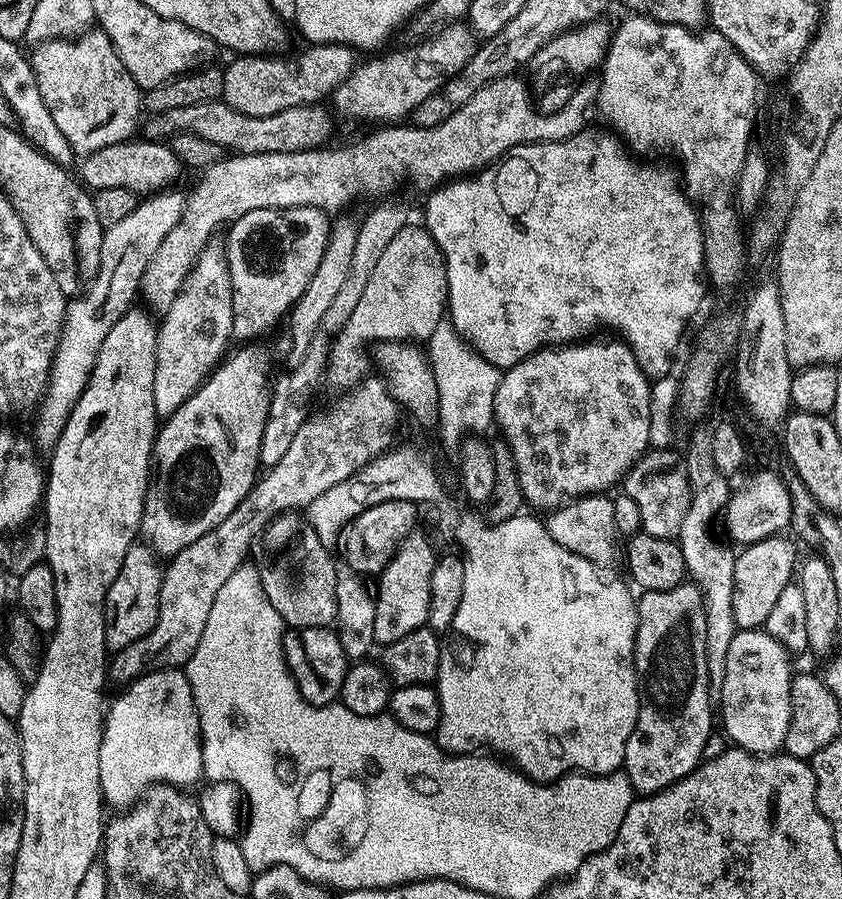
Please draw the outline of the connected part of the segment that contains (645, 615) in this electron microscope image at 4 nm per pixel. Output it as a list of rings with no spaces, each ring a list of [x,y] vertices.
[[[685,582],[674,586],[670,590],[661,592],[644,592],[639,597],[636,606],[636,674],[642,685],[640,694],[640,713],[636,719],[634,730],[626,741],[626,754],[622,771],[632,783],[633,789],[640,794],[651,794],[669,788],[671,784],[677,784],[683,776],[689,776],[696,767],[705,759],[704,747],[708,744],[708,735],[712,732],[712,716],[714,720],[714,707],[708,697],[708,674],[706,662],[706,610],[704,609],[703,594],[699,586],[693,582]]]

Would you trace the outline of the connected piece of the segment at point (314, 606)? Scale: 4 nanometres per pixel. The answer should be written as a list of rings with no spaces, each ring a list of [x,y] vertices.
[[[299,511],[281,512],[265,525],[258,537],[260,546],[260,581],[270,606],[278,610],[288,628],[327,628],[336,623],[336,574],[338,564],[332,561],[333,553],[318,538],[315,526]]]

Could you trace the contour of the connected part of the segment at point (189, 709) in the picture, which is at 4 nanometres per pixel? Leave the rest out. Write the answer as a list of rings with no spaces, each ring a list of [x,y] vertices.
[[[175,667],[148,670],[127,685],[116,701],[109,703],[100,743],[100,792],[105,805],[128,808],[151,784],[192,784],[204,771],[200,715],[194,706],[194,694],[183,671]]]

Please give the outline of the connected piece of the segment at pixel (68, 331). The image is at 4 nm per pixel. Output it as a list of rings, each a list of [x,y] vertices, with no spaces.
[[[161,190],[141,199],[139,206],[134,210],[134,214],[130,214],[122,222],[117,222],[115,226],[110,226],[104,230],[102,258],[100,259],[98,274],[92,279],[92,283],[88,286],[85,294],[68,301],[68,314],[64,319],[64,338],[60,344],[57,359],[52,363],[52,378],[46,393],[47,398],[35,417],[37,420],[34,440],[37,445],[54,446],[58,442],[78,398],[84,393],[85,386],[92,379],[92,371],[96,365],[98,354],[102,350],[102,342],[106,342],[106,334],[110,334],[110,330],[114,330],[114,326],[118,323],[118,318],[122,318],[137,303],[136,292],[138,296],[144,282],[146,266],[150,266],[150,258],[154,258],[154,254],[158,254],[158,246],[162,246],[166,234],[170,234],[170,230],[174,230],[174,226],[178,226],[178,222],[184,213],[186,196],[185,193],[172,191],[176,190]]]

